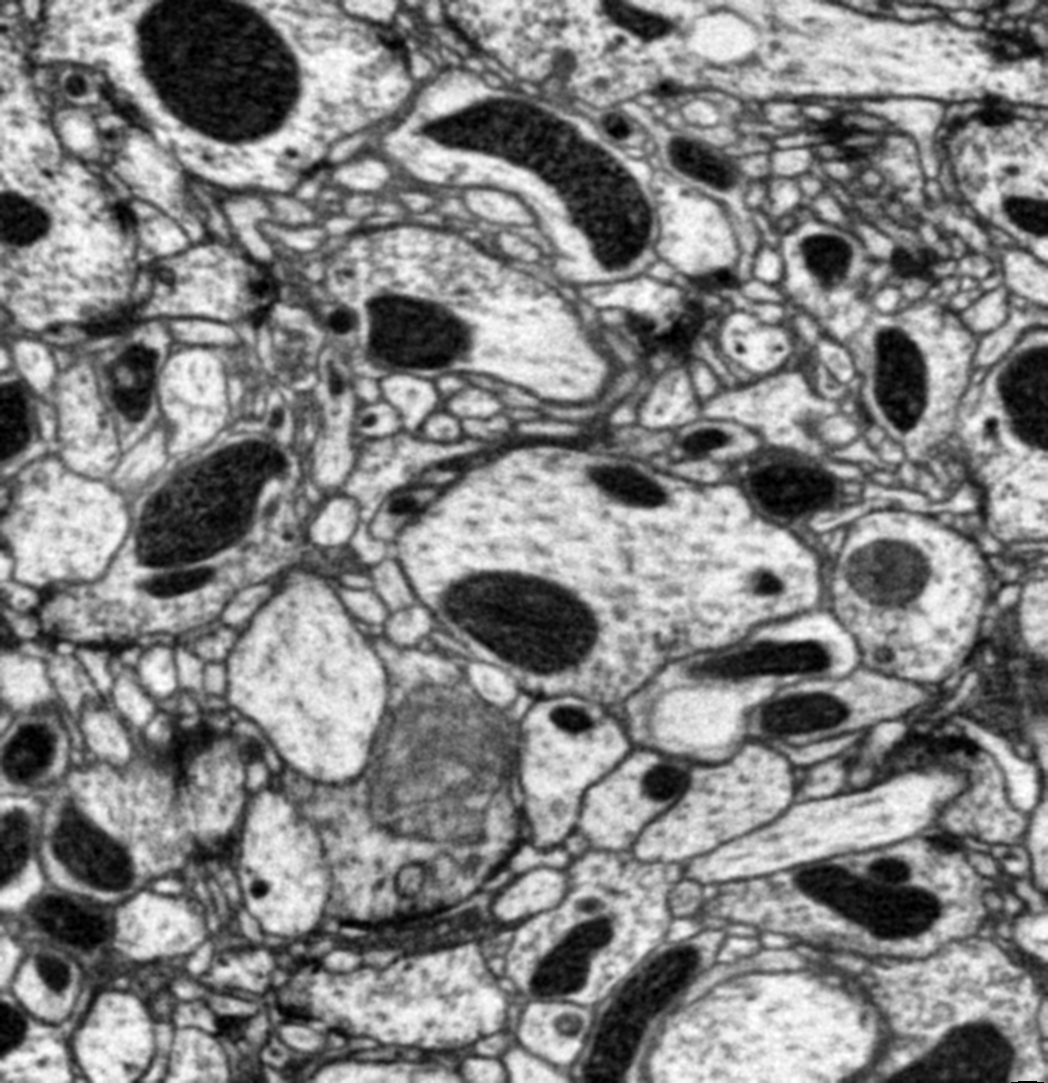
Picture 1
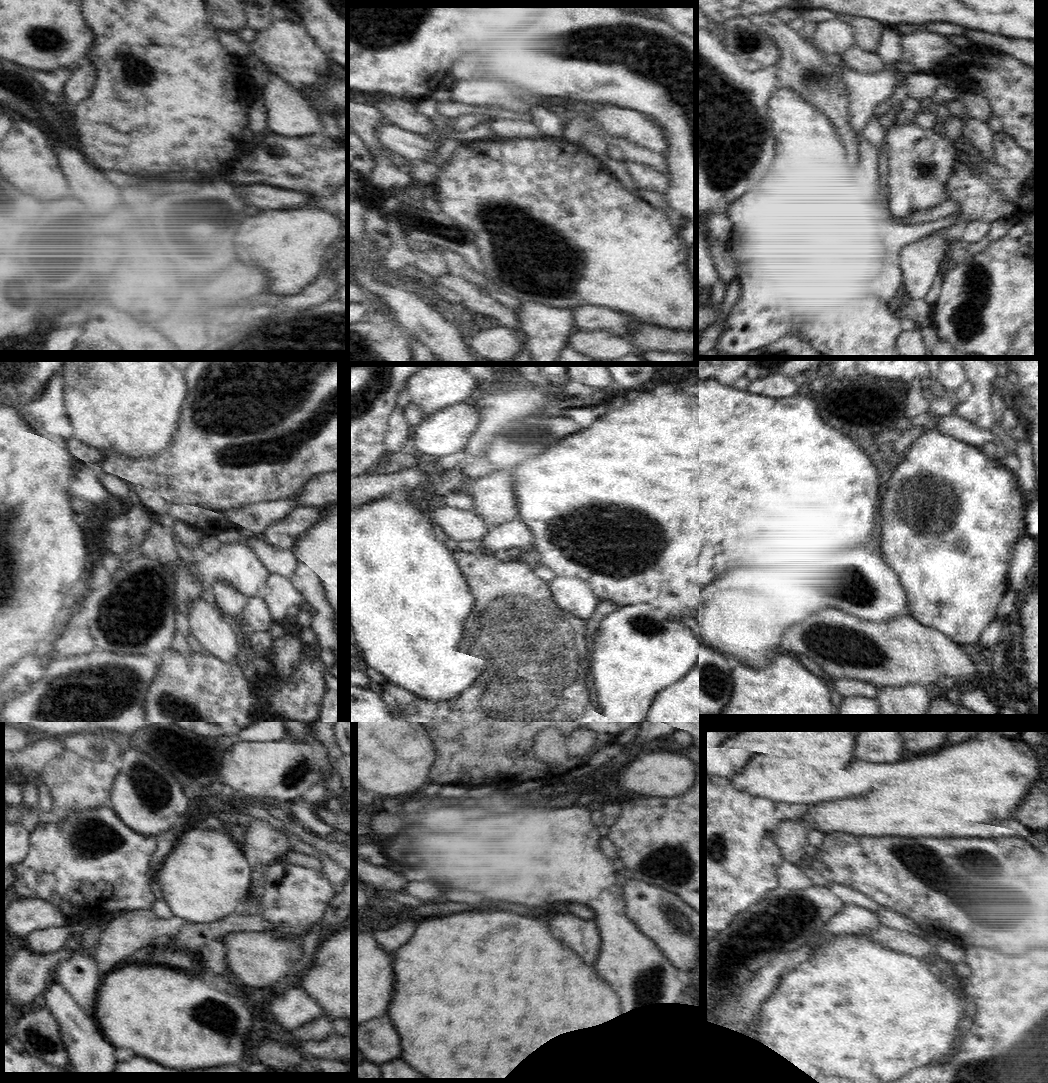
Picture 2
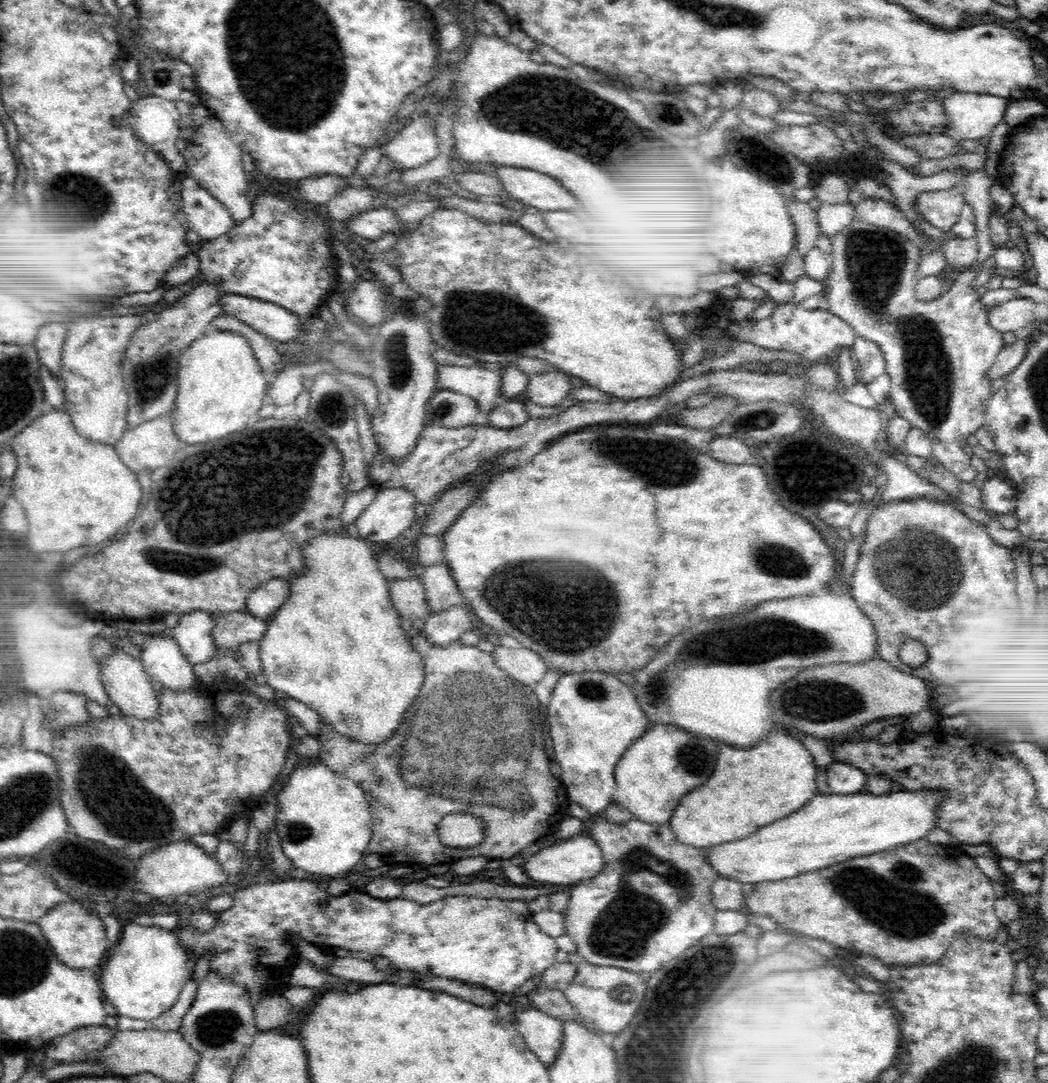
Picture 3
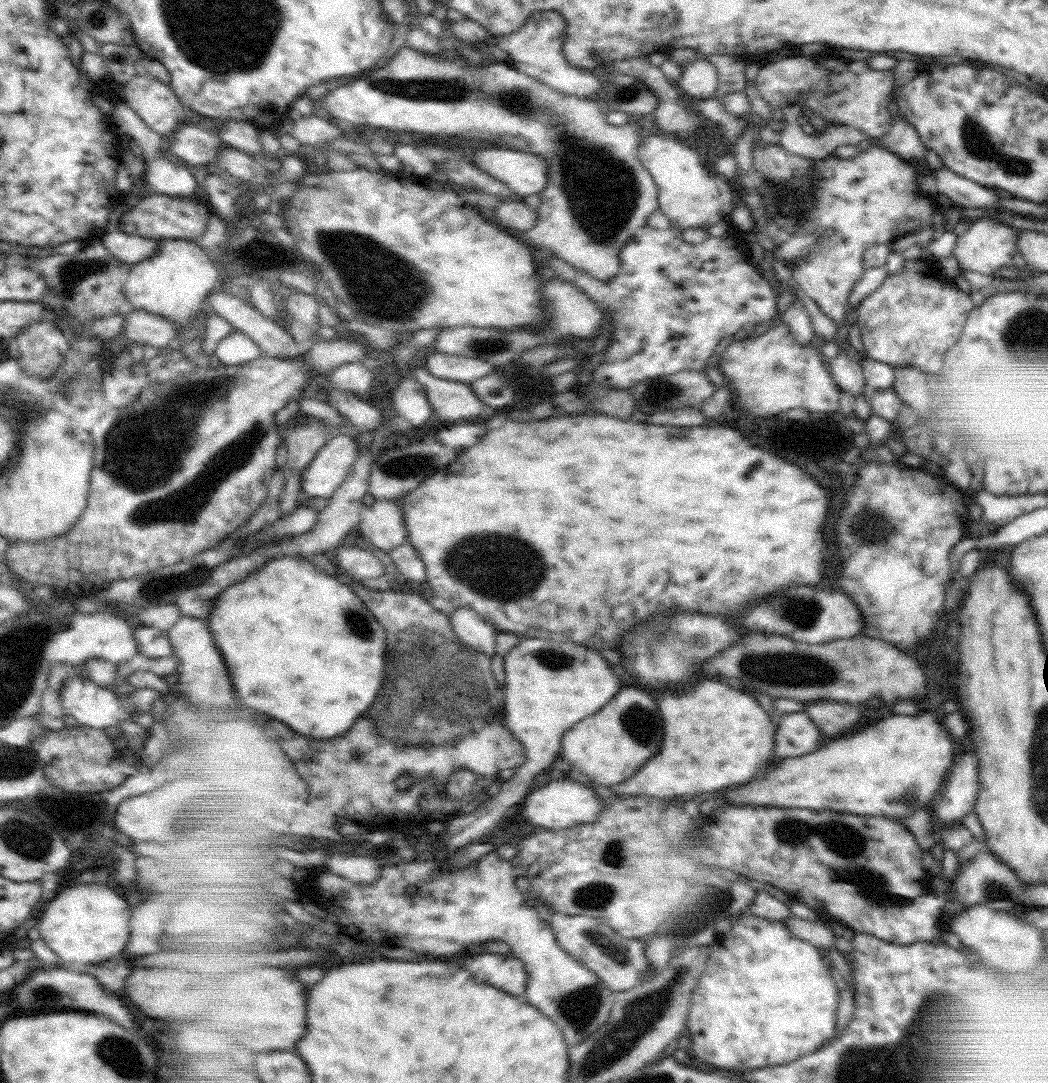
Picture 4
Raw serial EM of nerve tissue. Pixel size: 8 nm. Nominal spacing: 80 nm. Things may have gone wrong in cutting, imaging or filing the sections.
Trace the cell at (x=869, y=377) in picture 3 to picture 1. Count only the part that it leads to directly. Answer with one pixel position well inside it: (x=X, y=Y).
(x=839, y=359)

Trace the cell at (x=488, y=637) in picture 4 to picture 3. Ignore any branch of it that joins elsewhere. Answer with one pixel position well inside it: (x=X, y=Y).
(x=521, y=664)

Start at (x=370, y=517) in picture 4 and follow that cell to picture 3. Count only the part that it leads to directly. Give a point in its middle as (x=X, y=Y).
(x=442, y=591)

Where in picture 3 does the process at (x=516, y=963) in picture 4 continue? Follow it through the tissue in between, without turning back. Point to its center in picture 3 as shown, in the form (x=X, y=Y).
(x=543, y=1034)

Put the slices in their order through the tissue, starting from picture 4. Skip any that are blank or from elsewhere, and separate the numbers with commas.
4, 2, 1, 3

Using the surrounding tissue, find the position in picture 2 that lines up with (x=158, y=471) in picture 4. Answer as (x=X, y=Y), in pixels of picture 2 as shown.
(x=258, y=415)

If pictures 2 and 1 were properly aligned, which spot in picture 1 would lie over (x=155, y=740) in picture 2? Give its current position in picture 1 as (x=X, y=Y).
(x=53, y=910)

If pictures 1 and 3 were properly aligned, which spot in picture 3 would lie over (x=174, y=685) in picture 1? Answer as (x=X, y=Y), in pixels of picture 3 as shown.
(x=213, y=664)

